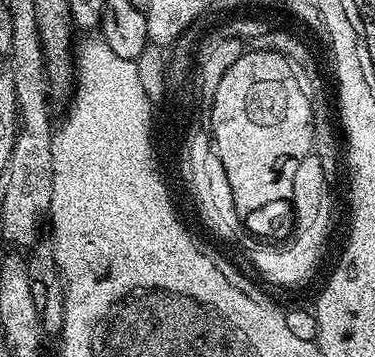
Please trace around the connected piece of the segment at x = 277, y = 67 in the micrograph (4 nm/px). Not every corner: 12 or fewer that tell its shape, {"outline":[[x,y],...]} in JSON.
{"outline":[[276,52],[217,86],[211,139],[245,217],[291,200],[307,100]]}

